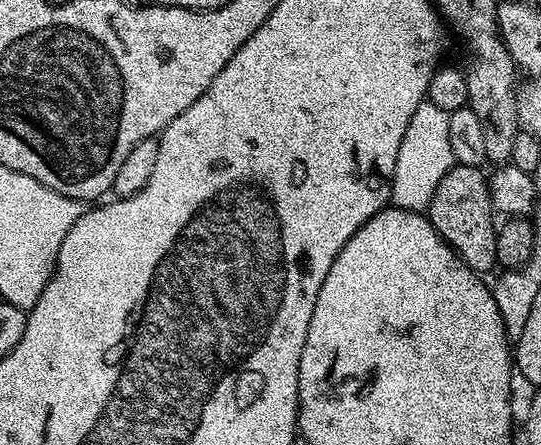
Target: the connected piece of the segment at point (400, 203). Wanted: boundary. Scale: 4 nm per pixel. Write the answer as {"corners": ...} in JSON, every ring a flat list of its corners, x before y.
{"corners":[[422,103,415,111,415,115,411,115,411,123,407,127,407,132,403,134,403,143,399,143,399,155,395,159,391,201,396,208,405,209,408,213,428,210,431,199,435,195,435,187,439,187,443,175,447,175,447,171,455,164,451,155,451,142,447,140,448,122,448,114,428,103]]}

